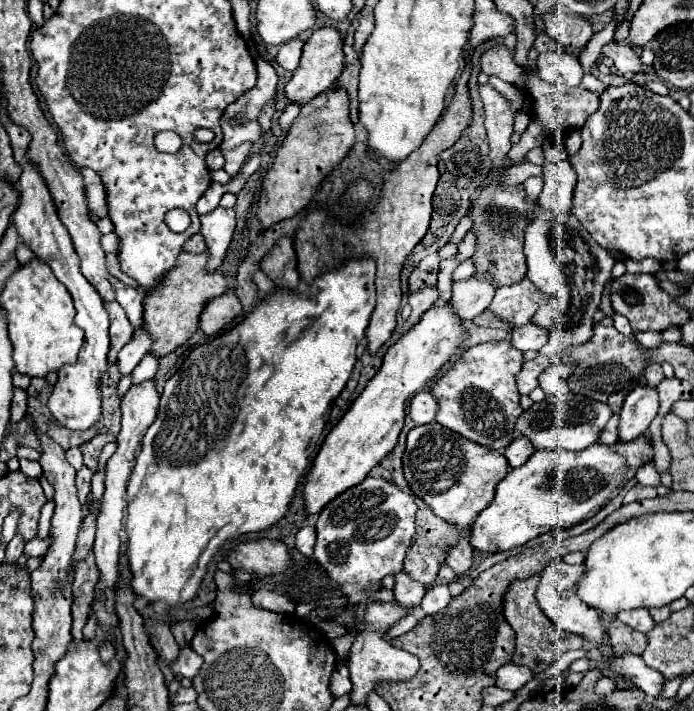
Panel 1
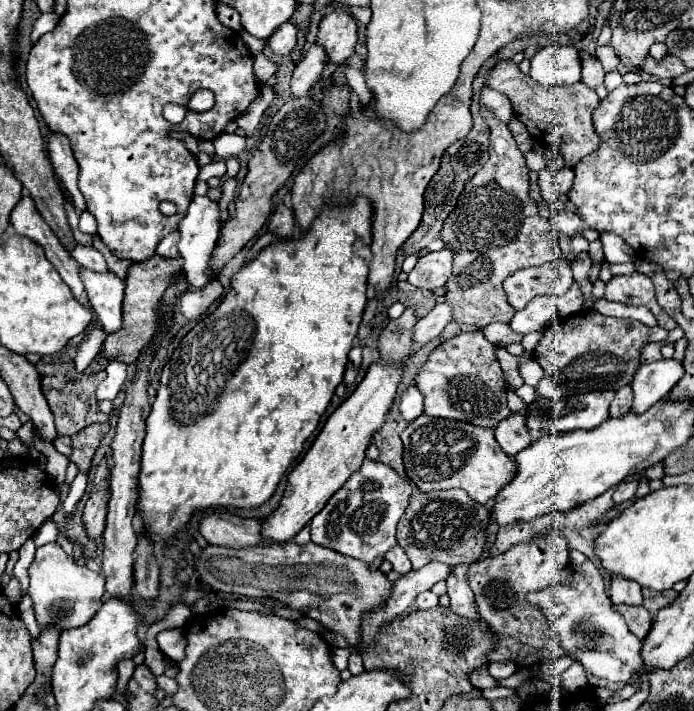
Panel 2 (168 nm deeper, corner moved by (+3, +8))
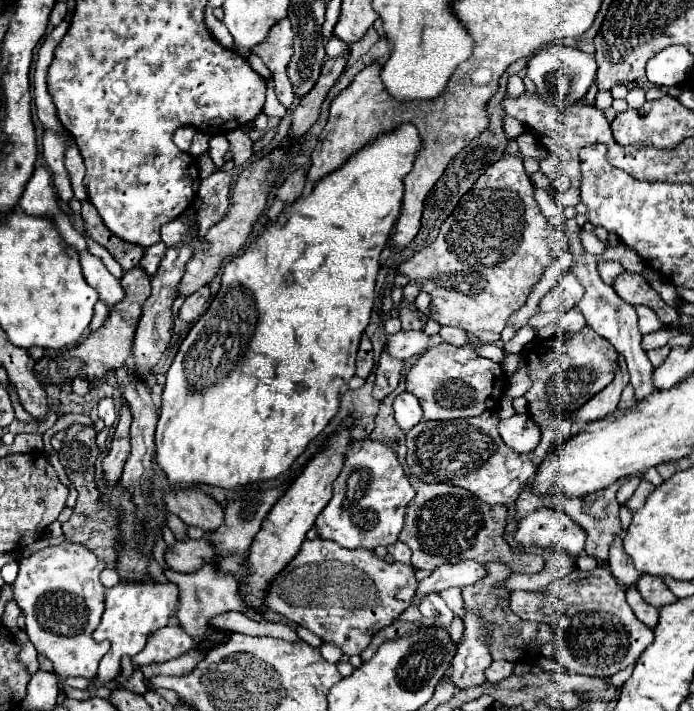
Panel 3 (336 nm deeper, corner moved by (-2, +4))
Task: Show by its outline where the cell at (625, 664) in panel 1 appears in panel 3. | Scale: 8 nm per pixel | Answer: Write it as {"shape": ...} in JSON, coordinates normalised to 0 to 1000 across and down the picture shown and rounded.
{"shape":[[[870,796],[850,805],[827,802],[816,813],[787,824],[787,833],[741,830],[735,838],[735,855],[752,872],[790,875],[795,880],[804,892],[804,900],[798,900],[801,928],[821,948],[865,954],[885,951],[896,940],[914,934],[942,900],[939,886],[908,861],[899,841],[899,827],[890,827],[890,819]]]}

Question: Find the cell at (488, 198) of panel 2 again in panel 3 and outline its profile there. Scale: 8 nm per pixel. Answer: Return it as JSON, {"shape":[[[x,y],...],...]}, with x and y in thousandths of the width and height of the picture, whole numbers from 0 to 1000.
{"shape":[[[726,217],[715,231],[709,231],[689,253],[686,259],[666,276],[666,281],[660,284],[660,290],[654,293],[654,298],[640,309],[637,321],[634,321],[634,329],[631,335],[611,352],[605,352],[599,360],[594,360],[591,366],[585,366],[573,380],[579,385],[585,385],[591,394],[614,394],[611,397],[611,411],[617,411],[622,416],[622,430],[628,433],[628,442],[622,444],[628,453],[634,453],[637,459],[657,459],[657,461],[666,461],[674,467],[674,473],[697,481],[697,484],[706,484],[706,481],[715,481],[720,478],[720,467],[726,464],[729,459],[729,450],[735,447],[735,442],[741,442],[746,433],[755,430],[758,419],[761,419],[761,411],[764,405],[784,388],[784,380],[804,363],[810,360],[813,354],[818,352],[818,332],[816,332],[816,321],[801,321],[795,318],[778,298],[778,290],[772,287],[769,281],[769,262],[752,233],[752,225],[746,219],[735,219],[735,217]]]}

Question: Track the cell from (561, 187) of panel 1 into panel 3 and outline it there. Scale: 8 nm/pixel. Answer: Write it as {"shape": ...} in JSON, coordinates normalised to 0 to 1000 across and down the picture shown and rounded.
{"shape":[[[839,352],[839,357],[830,357],[824,363],[824,383],[836,391],[836,397],[841,399],[841,419],[833,425],[833,433],[839,436],[847,459],[867,475],[873,475],[890,498],[896,498],[902,504],[902,512],[905,512],[905,523],[908,523],[908,540],[914,543],[914,551],[916,551],[916,560],[925,563],[931,560],[934,554],[939,554],[945,546],[942,540],[937,540],[937,529],[939,529],[939,512],[931,501],[931,495],[925,492],[922,487],[922,475],[925,470],[919,467],[919,446],[912,430],[902,428],[899,422],[893,422],[885,411],[882,402],[870,399],[867,391],[862,388],[862,380],[859,380],[859,360],[850,360],[844,357],[844,352]]]}

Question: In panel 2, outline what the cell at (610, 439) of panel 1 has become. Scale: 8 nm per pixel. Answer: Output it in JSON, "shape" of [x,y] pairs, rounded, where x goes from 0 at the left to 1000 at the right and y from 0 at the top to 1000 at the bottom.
{"shape":[[[901,543],[901,546],[892,546],[889,554],[886,554],[886,563],[880,565],[880,577],[878,577],[878,585],[880,588],[892,588],[898,582],[903,582],[909,577],[909,568],[912,568],[912,549],[909,543]]]}

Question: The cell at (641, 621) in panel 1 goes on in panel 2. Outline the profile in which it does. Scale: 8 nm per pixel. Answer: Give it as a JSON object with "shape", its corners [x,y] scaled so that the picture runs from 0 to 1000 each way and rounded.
{"shape":[[[883,810],[880,813],[880,844],[886,850],[927,850],[924,838],[924,824],[912,816],[901,816],[898,810]]]}

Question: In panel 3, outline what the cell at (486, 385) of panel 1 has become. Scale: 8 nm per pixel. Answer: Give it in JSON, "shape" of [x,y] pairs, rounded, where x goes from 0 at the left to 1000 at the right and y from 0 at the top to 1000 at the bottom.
{"shape":[[[680,478],[669,487],[640,481],[617,489],[585,526],[585,549],[602,557],[614,591],[680,588],[718,574],[718,563],[726,554],[732,529],[720,512],[689,501],[686,489],[689,484]]]}

